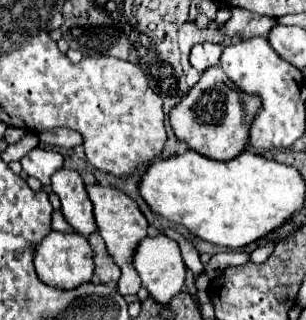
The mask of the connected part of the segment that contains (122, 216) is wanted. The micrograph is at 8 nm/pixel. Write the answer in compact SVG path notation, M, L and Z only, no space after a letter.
M95 183L95 185L87 185L87 193L89 193L89 199L95 207L95 221L97 221L101 237L105 239L107 251L113 257L113 261L121 267L121 279L117 283L117 289L123 297L125 295L135 295L141 287L141 279L135 273L135 269L131 267L131 255L133 255L135 247L139 245L139 241L147 235L147 225L149 223L145 219L145 215L141 213L141 209L137 207L137 203L127 193L123 193L115 187L101 187L101 185Z

